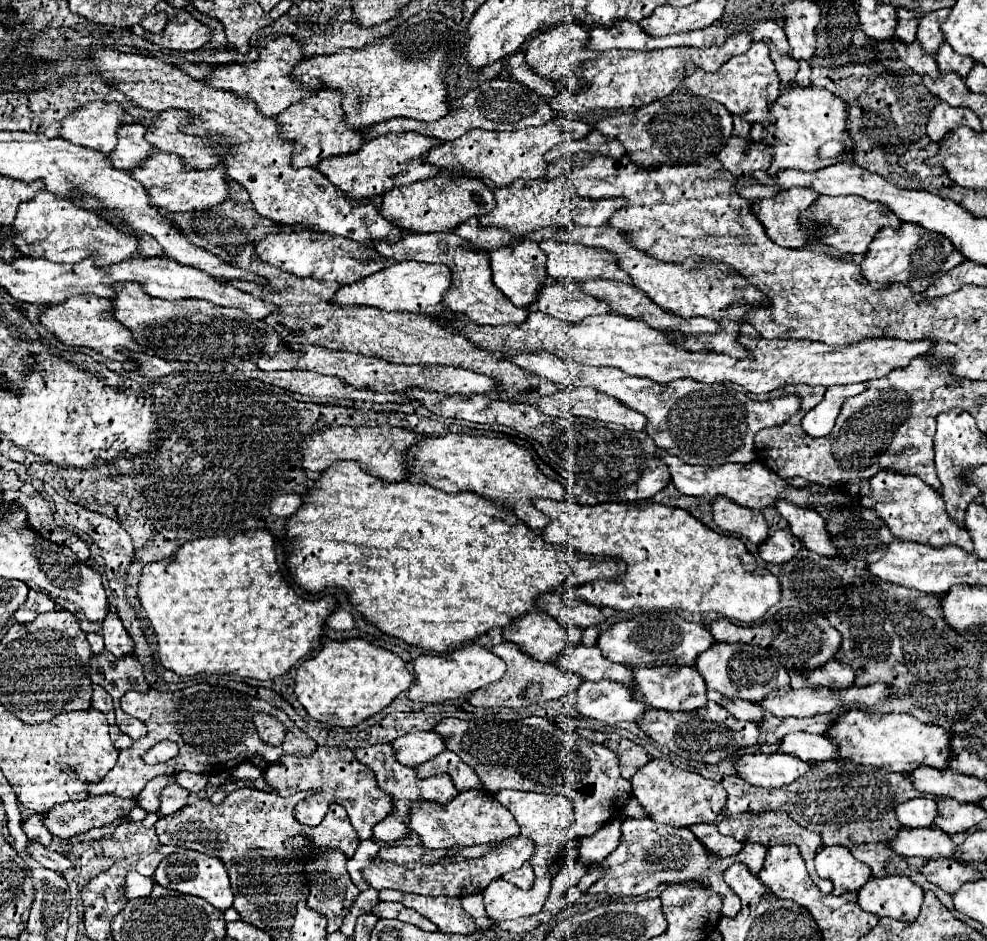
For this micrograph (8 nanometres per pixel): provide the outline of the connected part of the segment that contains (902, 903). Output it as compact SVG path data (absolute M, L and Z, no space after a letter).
M872 877L858 891L858 901L864 911L876 917L914 923L924 901L924 891L906 877Z

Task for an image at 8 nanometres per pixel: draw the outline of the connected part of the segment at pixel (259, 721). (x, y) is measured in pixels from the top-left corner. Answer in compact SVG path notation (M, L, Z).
M256 713L254 727L256 727L260 739L264 743L268 741L268 745L280 745L284 741L284 733L286 733L284 725L278 719L274 719L274 715L270 715L270 713Z

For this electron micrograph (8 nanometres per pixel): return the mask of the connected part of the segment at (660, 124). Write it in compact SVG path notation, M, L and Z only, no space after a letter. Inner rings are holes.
M674 91L670 97L664 97L662 101L654 101L654 105L646 105L646 109L638 109L638 113L614 113L602 121L598 121L596 129L608 137L618 139L630 157L638 161L640 165L656 165L656 163L666 163L666 165L706 165L720 169L722 163L716 161L716 153L720 149L720 143L732 135L732 115L726 111L722 105L692 95L688 91Z

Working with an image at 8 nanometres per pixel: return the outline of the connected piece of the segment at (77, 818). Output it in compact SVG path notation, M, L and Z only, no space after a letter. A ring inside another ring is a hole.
M90 795L84 801L54 805L42 815L44 825L52 835L68 839L90 829L110 825L116 819L126 819L130 815L130 809L136 807L136 803L136 799L124 799L116 795Z

